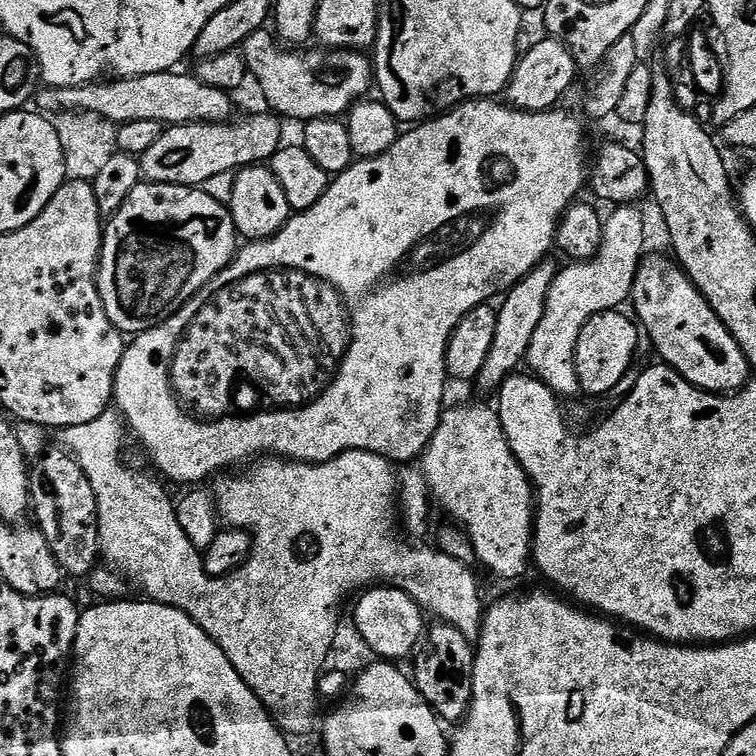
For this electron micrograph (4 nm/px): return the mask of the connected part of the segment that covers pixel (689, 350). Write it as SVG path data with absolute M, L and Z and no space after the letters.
M651 256L640 261L630 304L636 307L635 319L642 325L647 339L648 336L652 339L660 355L657 357L704 392L739 392L750 379L746 354L679 263L672 258Z

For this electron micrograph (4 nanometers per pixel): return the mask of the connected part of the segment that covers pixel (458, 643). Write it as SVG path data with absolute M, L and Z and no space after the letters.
M436 622L433 625L425 631L414 653L414 683L441 721L445 725L456 726L467 716L472 705L472 671L476 668L474 644L453 624Z

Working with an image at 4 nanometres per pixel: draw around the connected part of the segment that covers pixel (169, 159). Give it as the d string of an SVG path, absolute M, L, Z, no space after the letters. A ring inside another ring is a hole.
M263 110L257 116L248 116L245 120L229 118L214 120L206 124L174 124L165 127L163 134L139 157L140 171L145 181L153 184L187 184L189 186L203 186L214 174L235 173L241 168L260 166L271 161L272 156L282 147L280 140L284 132L280 129L282 123L279 115Z

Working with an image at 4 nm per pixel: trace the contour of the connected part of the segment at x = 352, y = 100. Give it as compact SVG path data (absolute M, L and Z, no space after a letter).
M268 30L250 34L244 40L242 45L244 61L249 64L254 80L256 76L257 82L260 83L260 92L264 95L265 102L269 104L265 105L273 113L284 118L289 116L292 120L300 120L299 122L307 122L319 116L340 118L351 109L353 104L358 104L365 99L371 93L368 91L373 91L374 64L369 57L368 60L364 57L367 55L363 51L351 48L329 48L327 46L315 47L309 47L307 50L289 50L287 47L281 46L277 37Z

